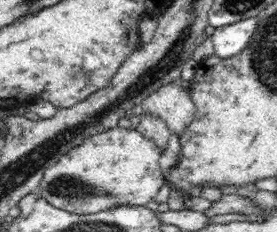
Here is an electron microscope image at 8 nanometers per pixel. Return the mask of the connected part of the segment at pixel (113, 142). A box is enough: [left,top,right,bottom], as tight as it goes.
[36,126,165,215]

